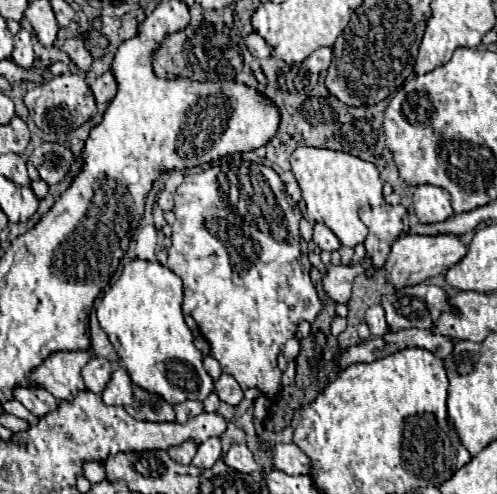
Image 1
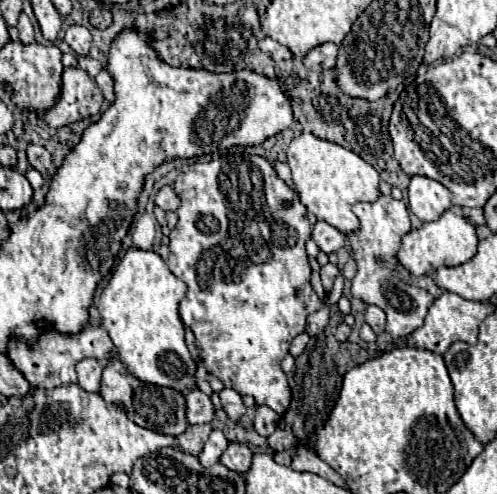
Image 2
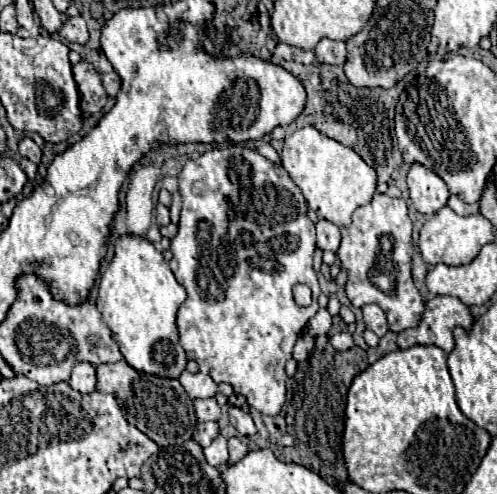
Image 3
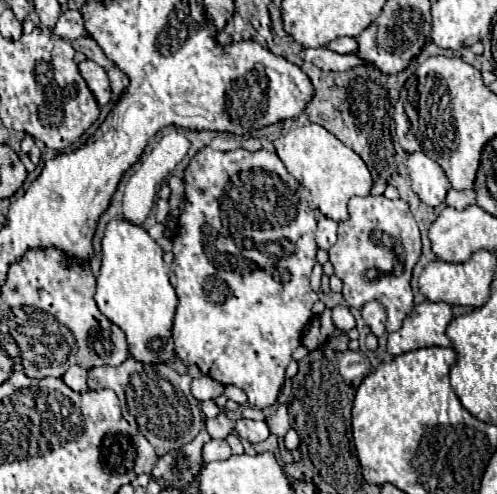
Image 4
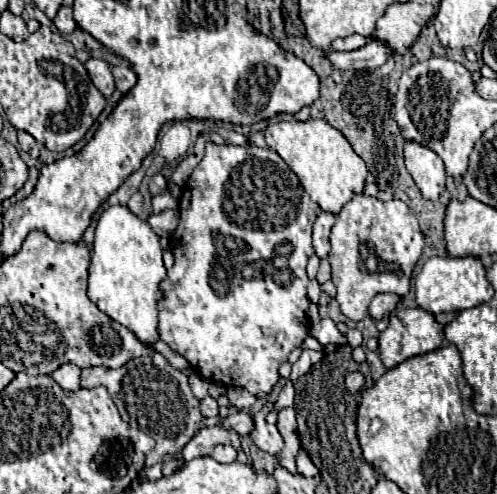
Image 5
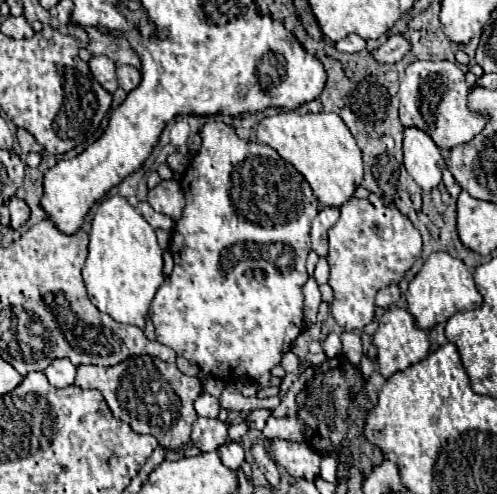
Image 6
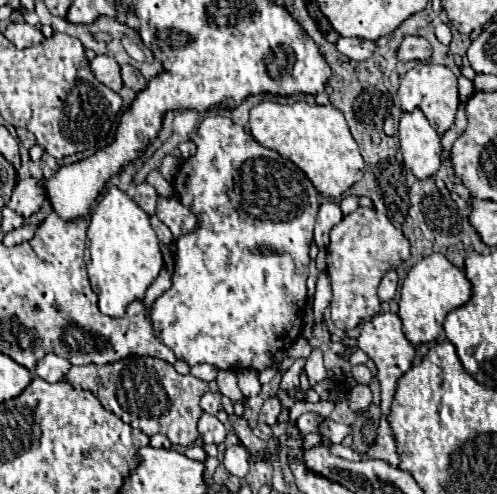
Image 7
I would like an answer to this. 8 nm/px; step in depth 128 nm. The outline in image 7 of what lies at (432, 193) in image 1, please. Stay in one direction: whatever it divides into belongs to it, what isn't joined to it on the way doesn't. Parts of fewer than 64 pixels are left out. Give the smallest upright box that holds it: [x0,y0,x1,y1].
[398,108,442,180]

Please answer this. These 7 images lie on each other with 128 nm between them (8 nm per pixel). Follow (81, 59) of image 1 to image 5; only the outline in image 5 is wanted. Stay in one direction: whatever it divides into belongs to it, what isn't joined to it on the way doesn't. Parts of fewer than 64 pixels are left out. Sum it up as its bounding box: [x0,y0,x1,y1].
[54,6,76,34]

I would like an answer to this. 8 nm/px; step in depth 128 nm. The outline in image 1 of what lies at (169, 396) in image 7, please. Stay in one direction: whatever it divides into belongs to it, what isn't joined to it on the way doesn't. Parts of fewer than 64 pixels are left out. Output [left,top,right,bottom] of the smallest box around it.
[102,368,176,422]

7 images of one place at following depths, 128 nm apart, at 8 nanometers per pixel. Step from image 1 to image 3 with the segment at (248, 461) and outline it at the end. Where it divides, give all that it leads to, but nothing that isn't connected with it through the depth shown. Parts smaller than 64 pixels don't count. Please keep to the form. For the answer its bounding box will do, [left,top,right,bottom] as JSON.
[228,438,248,464]

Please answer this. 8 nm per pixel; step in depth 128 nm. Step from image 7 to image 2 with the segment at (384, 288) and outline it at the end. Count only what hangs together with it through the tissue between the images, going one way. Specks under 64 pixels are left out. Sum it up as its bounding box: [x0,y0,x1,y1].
[364,306,386,334]

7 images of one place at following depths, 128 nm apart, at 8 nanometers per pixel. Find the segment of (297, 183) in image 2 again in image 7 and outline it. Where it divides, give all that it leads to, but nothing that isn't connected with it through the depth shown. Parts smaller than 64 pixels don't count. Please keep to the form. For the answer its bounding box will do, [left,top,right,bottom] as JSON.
[250,100,364,198]

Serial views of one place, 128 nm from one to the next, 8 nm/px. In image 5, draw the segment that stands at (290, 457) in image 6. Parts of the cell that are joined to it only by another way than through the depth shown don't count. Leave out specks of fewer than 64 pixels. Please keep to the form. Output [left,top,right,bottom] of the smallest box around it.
[252,402,284,460]

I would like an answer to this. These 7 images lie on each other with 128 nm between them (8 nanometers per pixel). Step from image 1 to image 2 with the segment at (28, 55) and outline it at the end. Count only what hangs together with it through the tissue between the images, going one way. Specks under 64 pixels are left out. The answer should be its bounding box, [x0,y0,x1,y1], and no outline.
[18,12,34,44]

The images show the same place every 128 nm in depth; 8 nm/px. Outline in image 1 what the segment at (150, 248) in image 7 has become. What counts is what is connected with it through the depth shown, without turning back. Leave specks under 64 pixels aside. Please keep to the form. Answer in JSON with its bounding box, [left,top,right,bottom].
[96,258,214,404]

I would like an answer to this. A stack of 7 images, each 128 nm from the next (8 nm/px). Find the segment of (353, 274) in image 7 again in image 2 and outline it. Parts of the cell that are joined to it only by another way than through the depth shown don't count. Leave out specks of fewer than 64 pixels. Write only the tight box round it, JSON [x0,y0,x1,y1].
[346,194,432,338]

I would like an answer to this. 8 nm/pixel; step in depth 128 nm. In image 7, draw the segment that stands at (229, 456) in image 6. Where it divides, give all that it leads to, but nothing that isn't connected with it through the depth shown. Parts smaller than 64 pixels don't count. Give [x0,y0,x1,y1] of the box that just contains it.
[224,444,250,478]

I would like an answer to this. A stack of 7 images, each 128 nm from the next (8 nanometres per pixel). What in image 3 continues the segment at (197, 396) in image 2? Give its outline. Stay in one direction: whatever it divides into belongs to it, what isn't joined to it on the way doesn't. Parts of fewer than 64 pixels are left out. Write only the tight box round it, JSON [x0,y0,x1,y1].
[194,398,220,422]

